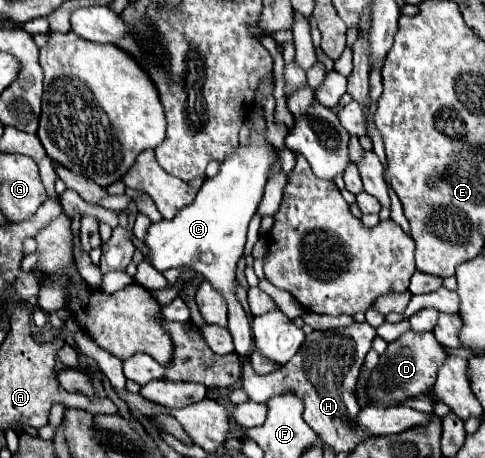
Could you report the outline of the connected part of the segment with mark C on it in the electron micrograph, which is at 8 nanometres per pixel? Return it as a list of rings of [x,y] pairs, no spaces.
[[[264,132],[254,134],[248,146],[240,146],[236,154],[228,156],[228,160],[220,164],[218,176],[208,178],[202,184],[190,206],[184,206],[172,220],[152,222],[144,240],[148,248],[146,260],[150,260],[158,272],[176,266],[190,266],[224,296],[228,302],[228,330],[234,338],[236,354],[240,356],[248,356],[252,350],[252,328],[248,316],[236,300],[236,264],[246,244],[248,224],[256,214],[256,206],[268,182],[272,162],[268,146],[270,142],[266,142]]]

